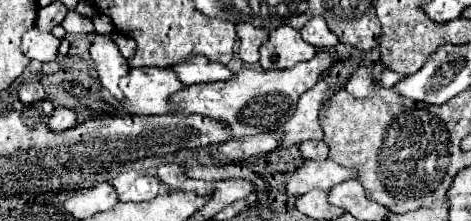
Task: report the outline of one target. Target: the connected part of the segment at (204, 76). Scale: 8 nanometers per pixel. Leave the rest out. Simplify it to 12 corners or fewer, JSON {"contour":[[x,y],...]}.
{"contour":[[204,56],[172,66],[186,86],[226,82],[234,72]]}

